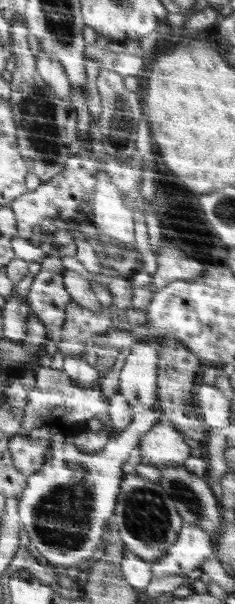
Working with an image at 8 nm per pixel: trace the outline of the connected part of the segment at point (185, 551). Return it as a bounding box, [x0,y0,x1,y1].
[150,523,215,577]

